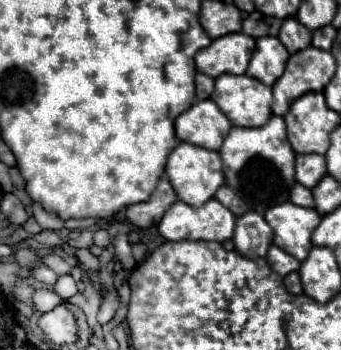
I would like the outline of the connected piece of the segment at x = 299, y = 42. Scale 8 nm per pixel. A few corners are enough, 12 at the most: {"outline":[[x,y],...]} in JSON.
{"outline":[[287,18],[279,40],[293,54],[311,46],[311,32]]}

